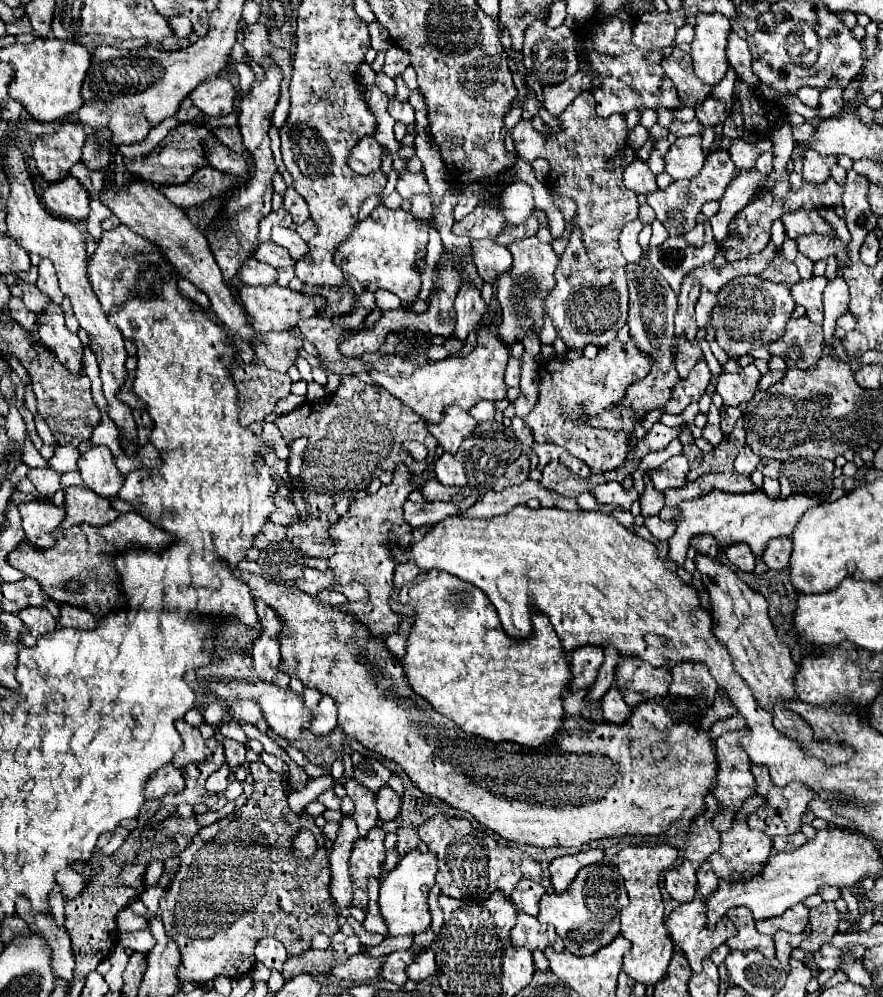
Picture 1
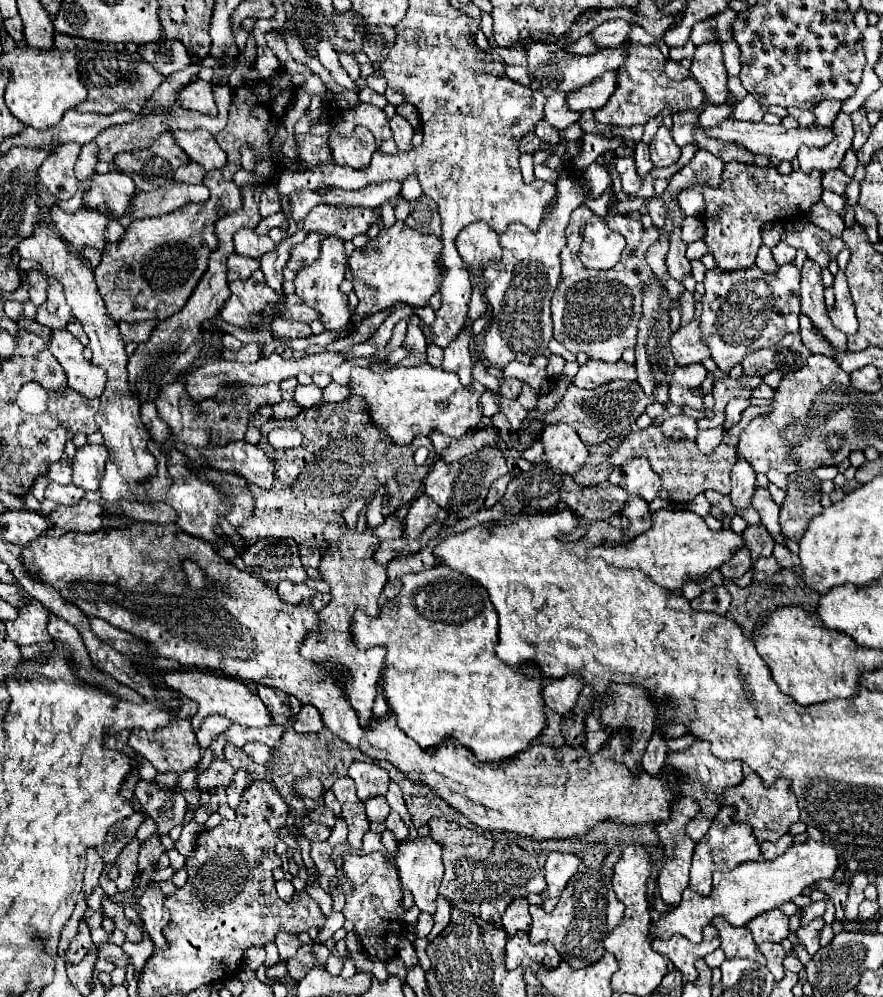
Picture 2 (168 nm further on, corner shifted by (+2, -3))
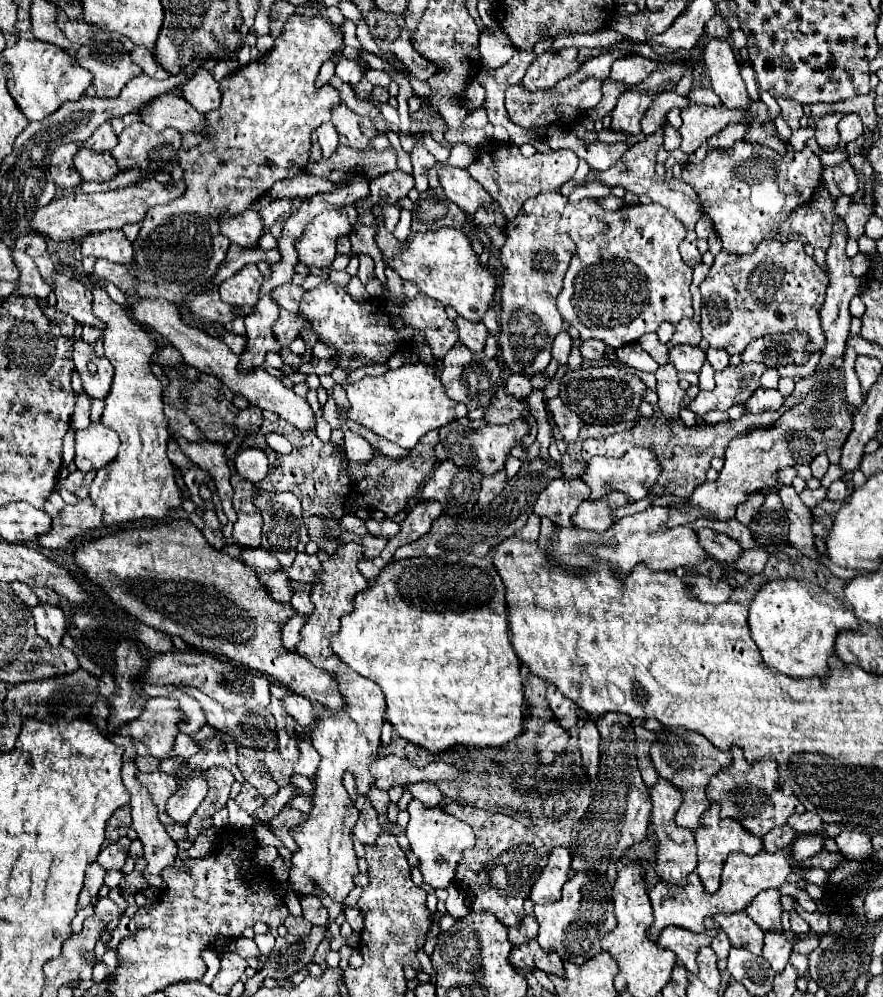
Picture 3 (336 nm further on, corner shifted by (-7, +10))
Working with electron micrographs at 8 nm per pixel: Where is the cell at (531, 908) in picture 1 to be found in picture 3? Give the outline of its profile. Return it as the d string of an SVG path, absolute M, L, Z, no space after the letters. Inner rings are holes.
M525 917L523 921L521 921L521 927L517 927L517 929L509 929L509 941L513 943L513 945L521 945L521 943L527 943L527 941L531 941L531 939L535 939L535 935L537 935L537 921L533 919L533 917Z

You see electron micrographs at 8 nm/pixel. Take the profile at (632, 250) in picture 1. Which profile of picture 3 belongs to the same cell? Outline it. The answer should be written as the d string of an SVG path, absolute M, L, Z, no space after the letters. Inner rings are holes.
M583 199L565 207L559 231L573 239L577 251L567 269L563 291L557 297L557 307L561 317L579 331L583 341L599 339L605 345L619 349L635 343L645 333L655 333L663 321L675 325L683 317L693 317L689 293L691 267L685 265L679 255L679 243L685 239L687 231L673 211L655 203L625 205L617 211L605 211L593 199Z

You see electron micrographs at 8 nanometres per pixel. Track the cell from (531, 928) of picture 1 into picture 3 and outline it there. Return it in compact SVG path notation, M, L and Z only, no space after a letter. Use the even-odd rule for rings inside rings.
M535 939L529 941L529 943L513 947L509 961L521 973L539 969L539 971L545 971L549 975L555 973L557 977L563 977L563 961L559 961L557 955L543 953L541 947L539 947L539 943Z

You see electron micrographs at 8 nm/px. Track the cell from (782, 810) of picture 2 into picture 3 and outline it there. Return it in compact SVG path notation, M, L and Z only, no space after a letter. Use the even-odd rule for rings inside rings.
M757 759L751 765L749 763L743 765L741 761L735 761L733 765L723 767L717 775L709 779L705 793L709 801L721 805L721 815L719 815L721 819L725 817L735 819L745 827L745 831L757 837L763 837L775 825L785 825L789 815L805 813L805 807L797 803L793 791L779 781L777 763L773 759Z

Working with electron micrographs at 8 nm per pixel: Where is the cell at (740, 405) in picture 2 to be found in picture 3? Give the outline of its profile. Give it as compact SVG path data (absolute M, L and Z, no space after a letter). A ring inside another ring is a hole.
M759 387L759 389L751 395L749 403L745 403L743 407L745 407L745 411L749 411L749 413L761 413L761 411L775 411L775 409L779 409L781 405L783 405L783 397L781 397L781 393L779 393L777 389Z

